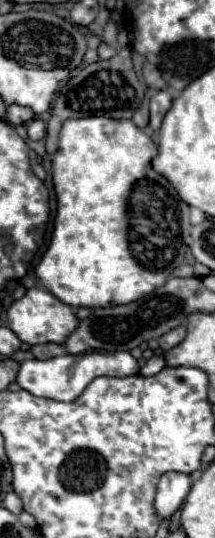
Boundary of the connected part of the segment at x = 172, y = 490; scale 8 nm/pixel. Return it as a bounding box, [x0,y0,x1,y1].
[155,473,191,519]

